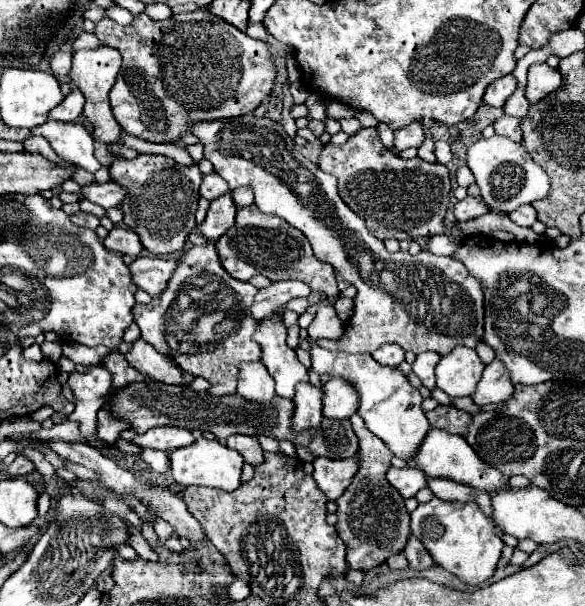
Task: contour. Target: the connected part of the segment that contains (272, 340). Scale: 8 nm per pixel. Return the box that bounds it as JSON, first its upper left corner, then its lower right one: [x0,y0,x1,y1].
[254,313,308,399]

